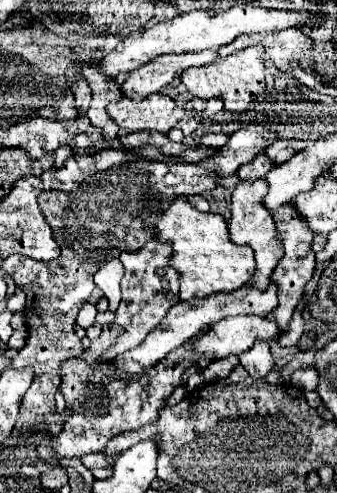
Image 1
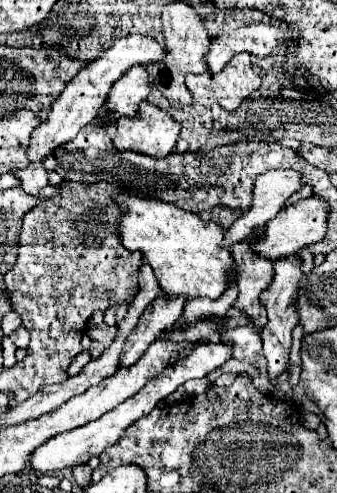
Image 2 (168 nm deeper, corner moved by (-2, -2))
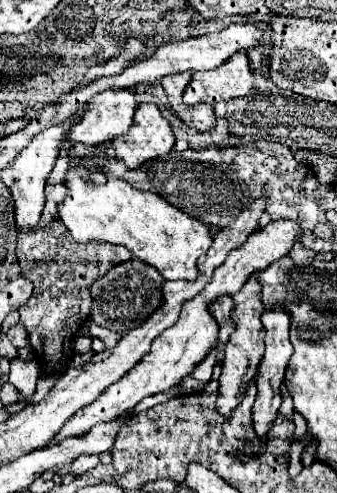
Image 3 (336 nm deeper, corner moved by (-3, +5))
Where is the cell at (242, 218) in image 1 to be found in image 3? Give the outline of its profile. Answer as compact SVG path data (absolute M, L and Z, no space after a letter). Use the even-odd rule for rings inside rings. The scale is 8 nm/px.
M250 277L248 283L234 295L234 303L236 303L236 307L232 311L232 323L236 325L236 329L224 347L222 375L218 379L220 385L218 385L218 399L216 399L216 411L224 419L228 419L232 415L232 411L242 403L242 395L244 395L248 383L254 379L260 357L264 355L264 325L260 321L264 305L260 301L260 283L256 277Z

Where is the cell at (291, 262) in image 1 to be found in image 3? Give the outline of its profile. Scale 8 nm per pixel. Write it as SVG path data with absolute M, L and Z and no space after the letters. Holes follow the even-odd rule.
M264 311L262 313L262 323L266 327L266 351L264 351L264 357L260 361L258 375L256 375L258 393L256 393L256 401L254 401L254 407L252 407L252 425L254 425L254 431L258 435L258 439L266 441L266 435L272 429L272 425L278 417L278 407L282 403L280 385L284 381L284 367L286 367L286 363L292 355L292 345L290 345L290 339L288 339L290 317L284 311Z

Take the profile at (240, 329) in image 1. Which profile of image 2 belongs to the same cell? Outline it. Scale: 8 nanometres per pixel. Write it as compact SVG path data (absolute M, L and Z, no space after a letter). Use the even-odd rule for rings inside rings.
M205 342L205 344L197 344L191 354L183 356L181 360L177 360L175 364L167 366L159 376L155 376L155 380L149 380L135 396L127 398L123 404L119 404L117 408L109 410L105 416L101 416L99 420L87 422L71 432L63 432L59 436L53 436L51 440L47 440L47 444L43 444L41 448L35 450L35 454L31 456L31 470L35 470L37 474L47 474L47 472L55 472L55 470L63 470L63 468L75 468L79 464L87 464L89 458L99 456L105 448L109 448L111 444L115 444L119 440L119 436L123 434L123 430L127 426L131 426L135 420L139 420L141 416L149 414L155 404L163 398L167 398L171 392L175 392L177 386L185 384L189 378L203 378L207 376L211 370L219 368L223 362L227 362L233 352L231 352L231 344L225 342Z

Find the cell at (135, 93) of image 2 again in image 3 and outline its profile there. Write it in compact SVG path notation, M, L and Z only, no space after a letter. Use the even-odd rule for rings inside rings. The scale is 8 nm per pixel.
M108 89L108 91L92 97L84 105L84 111L82 111L80 119L68 131L66 141L70 141L72 145L74 143L84 143L84 145L90 145L90 147L102 145L106 141L112 141L114 137L128 133L128 129L132 125L134 111L136 111L136 101L134 101L134 93L132 91L128 91L128 89L118 89L118 91L116 89Z

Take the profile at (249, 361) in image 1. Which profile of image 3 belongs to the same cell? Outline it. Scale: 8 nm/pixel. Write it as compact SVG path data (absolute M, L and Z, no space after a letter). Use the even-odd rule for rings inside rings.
M220 295L218 299L212 301L212 305L208 305L210 315L216 319L216 323L220 325L220 333L218 333L218 341L226 343L230 333L232 333L232 319L230 319L230 311L234 309L234 301L230 295Z

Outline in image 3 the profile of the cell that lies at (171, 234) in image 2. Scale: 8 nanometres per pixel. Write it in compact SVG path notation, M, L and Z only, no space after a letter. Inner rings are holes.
M70 163L66 179L66 197L58 203L58 215L72 233L74 241L108 241L112 245L128 247L138 259L154 265L164 279L194 281L196 259L206 253L212 243L210 229L198 219L188 217L186 213L172 207L162 197L138 191L130 183L116 177L106 177L106 183L90 181L90 171L84 165Z

